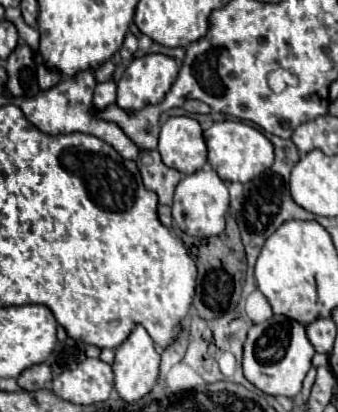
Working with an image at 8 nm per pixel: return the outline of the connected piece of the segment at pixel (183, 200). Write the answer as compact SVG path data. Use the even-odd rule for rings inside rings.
M209 167L185 175L175 189L173 203L173 223L187 235L193 237L213 237L225 229L225 215L229 209L227 183Z

